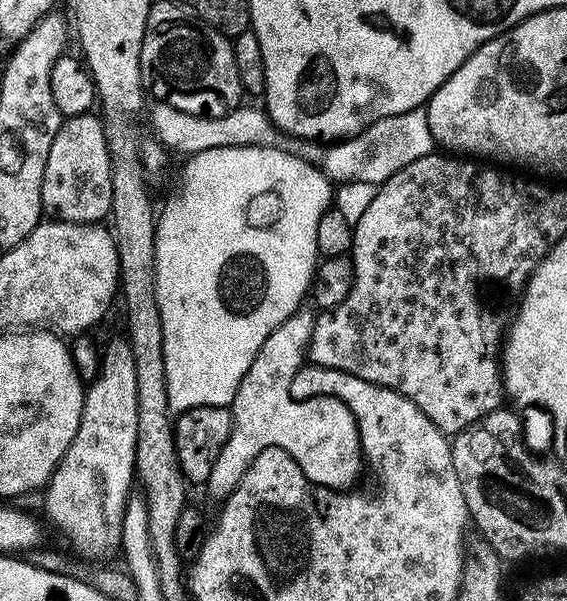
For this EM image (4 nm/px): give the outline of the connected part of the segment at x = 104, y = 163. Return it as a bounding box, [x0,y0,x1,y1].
[42,112,112,224]

